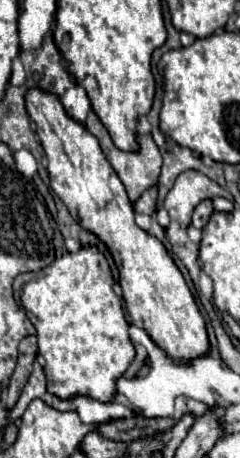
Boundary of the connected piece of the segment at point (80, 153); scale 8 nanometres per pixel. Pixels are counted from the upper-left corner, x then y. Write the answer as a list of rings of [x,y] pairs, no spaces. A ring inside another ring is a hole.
[[[32,88],[26,94],[26,108],[48,158],[52,190],[66,204],[72,218],[106,244],[116,262],[120,272],[118,282],[132,318],[130,322],[144,330],[152,342],[174,360],[190,362],[198,356],[206,356],[210,352],[210,342],[196,300],[164,244],[136,226],[132,202],[118,174],[102,154],[98,140],[66,114],[54,94]]]

